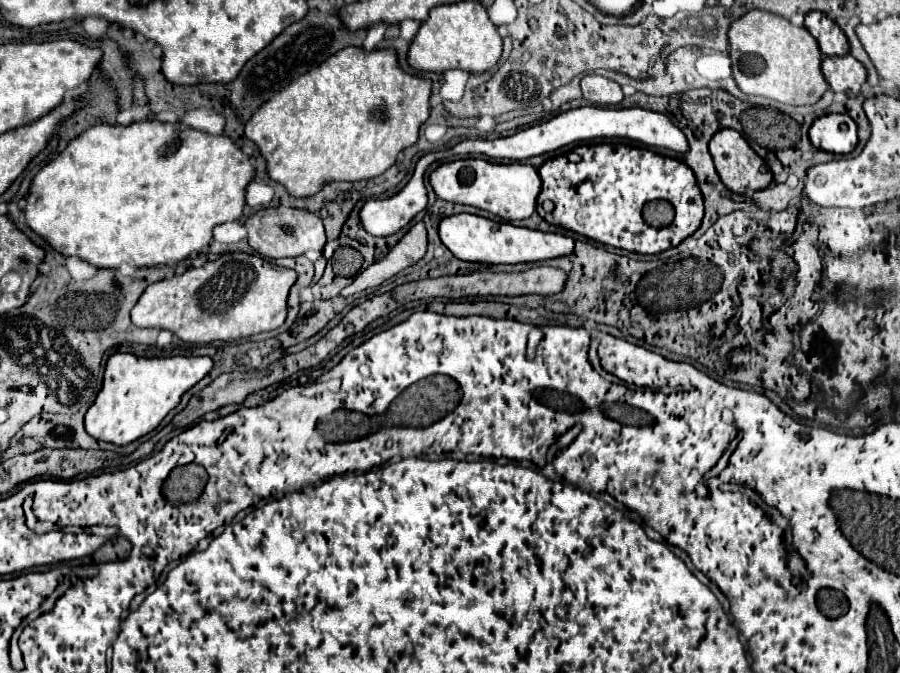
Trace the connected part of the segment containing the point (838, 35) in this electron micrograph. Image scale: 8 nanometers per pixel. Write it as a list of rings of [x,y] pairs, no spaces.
[[[808,12],[804,20],[806,30],[816,38],[818,48],[824,56],[848,54],[848,40],[838,24],[834,24],[824,12]]]

